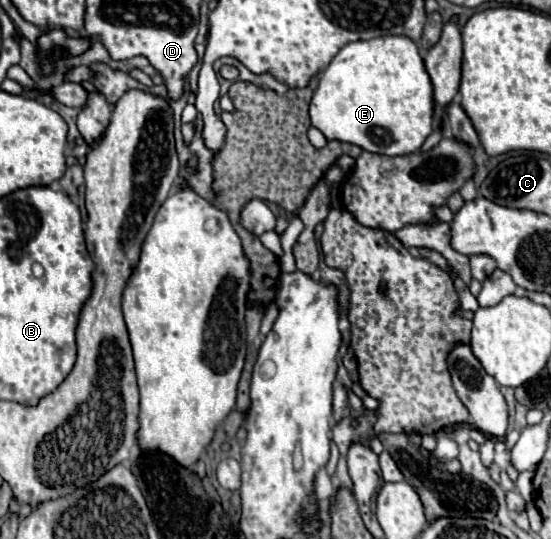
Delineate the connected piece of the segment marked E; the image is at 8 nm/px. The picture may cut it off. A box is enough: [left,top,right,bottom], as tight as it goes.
[311,35,435,155]

